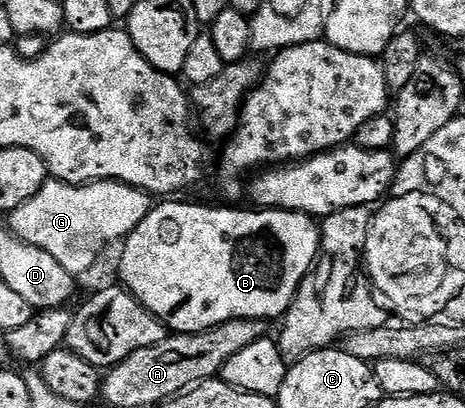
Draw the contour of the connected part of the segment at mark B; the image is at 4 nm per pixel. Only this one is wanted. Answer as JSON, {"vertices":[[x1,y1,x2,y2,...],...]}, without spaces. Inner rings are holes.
{"vertices":[[158,202,151,207,150,213,126,237,122,248,122,261,118,264,118,272,122,275,121,287,124,287,143,304,156,318,160,318,171,333,203,332,217,324,229,320,248,318,273,322,291,311,291,304,302,279,309,275,320,256,320,228,315,217,306,216,303,212,283,212,281,210,253,210,254,212,237,212,234,208,205,208,202,204,170,204,174,202]]}

